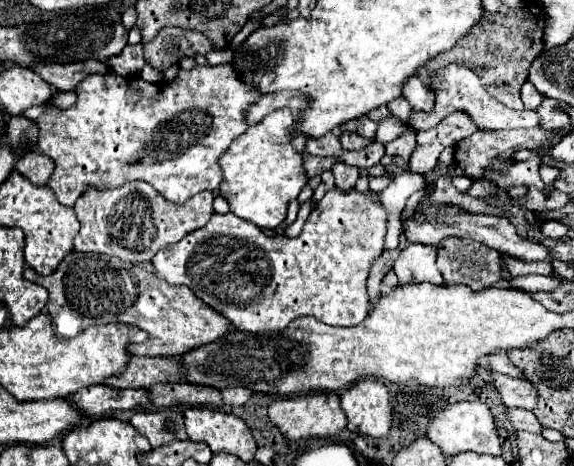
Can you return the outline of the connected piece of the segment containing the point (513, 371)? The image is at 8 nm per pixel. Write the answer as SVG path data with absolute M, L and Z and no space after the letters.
M495 353L493 357L489 355L489 363L491 363L491 369L493 371L497 371L497 373L503 373L503 375L509 375L509 377L515 377L515 379L523 379L523 373L521 373L521 369L517 369L511 361L509 361L509 357L507 357L507 353Z

